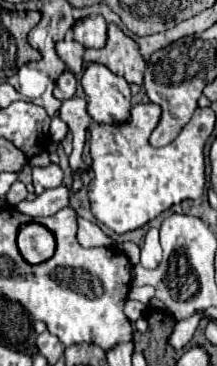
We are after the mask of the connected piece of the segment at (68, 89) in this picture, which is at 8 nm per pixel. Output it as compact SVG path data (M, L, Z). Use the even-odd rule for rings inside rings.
M65 68L63 74L61 74L61 76L57 78L57 82L55 82L55 90L53 90L53 94L55 94L59 100L73 98L73 96L75 96L75 86L77 86L75 76Z

